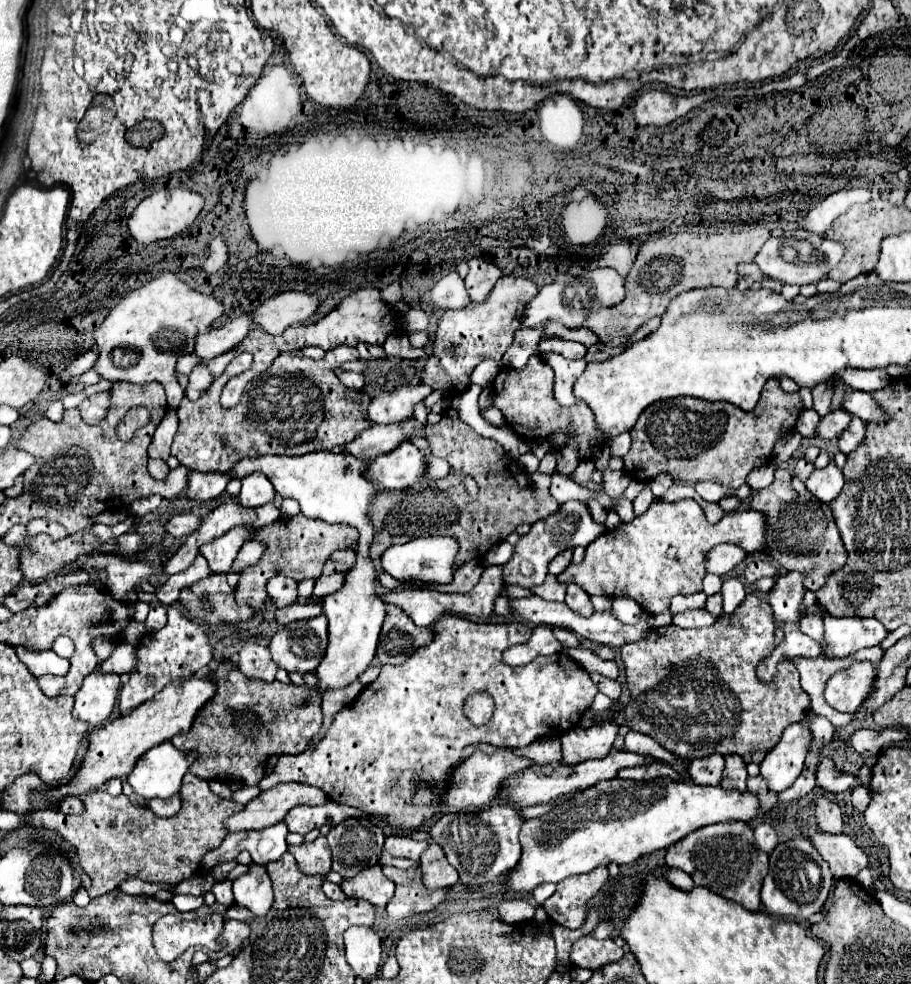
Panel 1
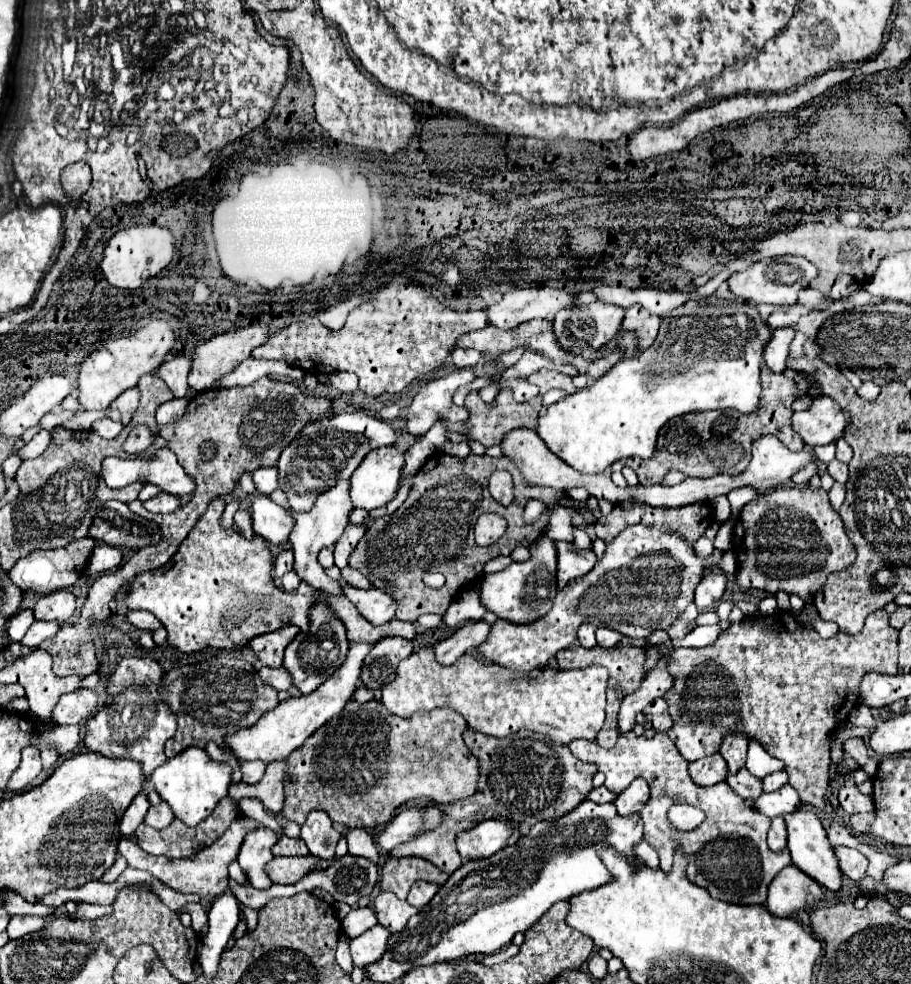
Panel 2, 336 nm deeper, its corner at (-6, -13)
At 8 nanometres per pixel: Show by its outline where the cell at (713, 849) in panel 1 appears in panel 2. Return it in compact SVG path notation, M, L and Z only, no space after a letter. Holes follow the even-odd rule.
M633 731L625 733L619 737L617 745L613 749L603 749L599 747L595 741L573 741L569 743L571 753L587 763L595 763L599 771L605 773L605 787L609 791L621 793L625 791L637 777L643 777L649 787L651 787L651 797L645 803L643 811L641 811L641 819L645 823L645 839L649 841L649 845L659 853L661 859L661 869L669 871L671 863L673 863L673 851L675 847L683 847L689 853L689 867L687 867L687 877L691 883L707 889L715 899L721 901L729 901L729 903L737 903L737 905L763 905L767 899L767 887L773 881L773 877L787 865L791 865L791 855L789 849L785 847L783 851L771 851L767 847L767 831L769 831L769 817L765 817L763 813L755 811L753 807L749 807L745 803L745 799L741 799L725 781L711 785L711 787L699 787L689 779L687 773L687 763L681 757L681 753L677 751L677 747L673 745L673 741L669 739L667 733L655 733L651 739L647 737L637 737ZM677 803L685 803L685 805L693 805L699 807L705 813L705 821L701 823L701 827L697 827L695 831L679 831L671 825L671 821L667 819L667 811L671 809L671 805Z

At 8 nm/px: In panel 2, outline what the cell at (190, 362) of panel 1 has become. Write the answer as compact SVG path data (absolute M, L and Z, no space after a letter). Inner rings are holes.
M247 359L243 365L239 365L233 373L225 375L223 379L217 381L217 387L237 387L237 385L251 385L257 379L265 375L289 375L297 381L303 379L303 371L299 367L291 367L281 361L257 361L257 359Z

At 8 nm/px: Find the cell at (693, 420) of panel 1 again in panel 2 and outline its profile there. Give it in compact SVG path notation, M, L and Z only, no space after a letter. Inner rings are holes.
M765 363L761 365L761 397L759 405L753 413L739 413L735 409L721 409L721 411L697 411L673 417L665 427L659 431L657 451L653 459L637 459L629 457L625 461L631 467L641 485L657 485L667 475L667 471L681 471L685 477L699 477L707 479L719 473L737 475L743 467L749 465L749 449L751 443L763 435L777 435L777 439L789 447L791 451L803 449L803 439L791 427L791 403L795 401L793 379L785 375L775 375Z

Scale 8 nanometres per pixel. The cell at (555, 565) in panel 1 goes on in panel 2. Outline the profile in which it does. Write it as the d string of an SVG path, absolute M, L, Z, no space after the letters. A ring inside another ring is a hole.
M553 541L553 543L557 549L557 587L559 589L563 589L569 581L577 577L583 577L595 567L597 559L591 549L579 551L575 549L573 543L567 543L567 541Z

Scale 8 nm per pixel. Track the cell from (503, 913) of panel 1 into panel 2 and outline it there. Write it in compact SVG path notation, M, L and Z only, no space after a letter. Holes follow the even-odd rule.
M381 891L375 895L373 901L373 909L377 913L379 923L389 931L389 933L399 933L405 923L409 921L409 917L413 917L417 913L415 907L411 907L407 901L397 899L393 893L389 891Z

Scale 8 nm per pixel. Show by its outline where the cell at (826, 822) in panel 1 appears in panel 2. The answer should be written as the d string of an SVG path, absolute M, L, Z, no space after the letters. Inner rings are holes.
M835 847L835 853L837 853L837 859L839 859L841 871L849 879L861 881L865 877L869 861L867 861L867 857L863 853L859 853L857 849L851 849L851 847Z

